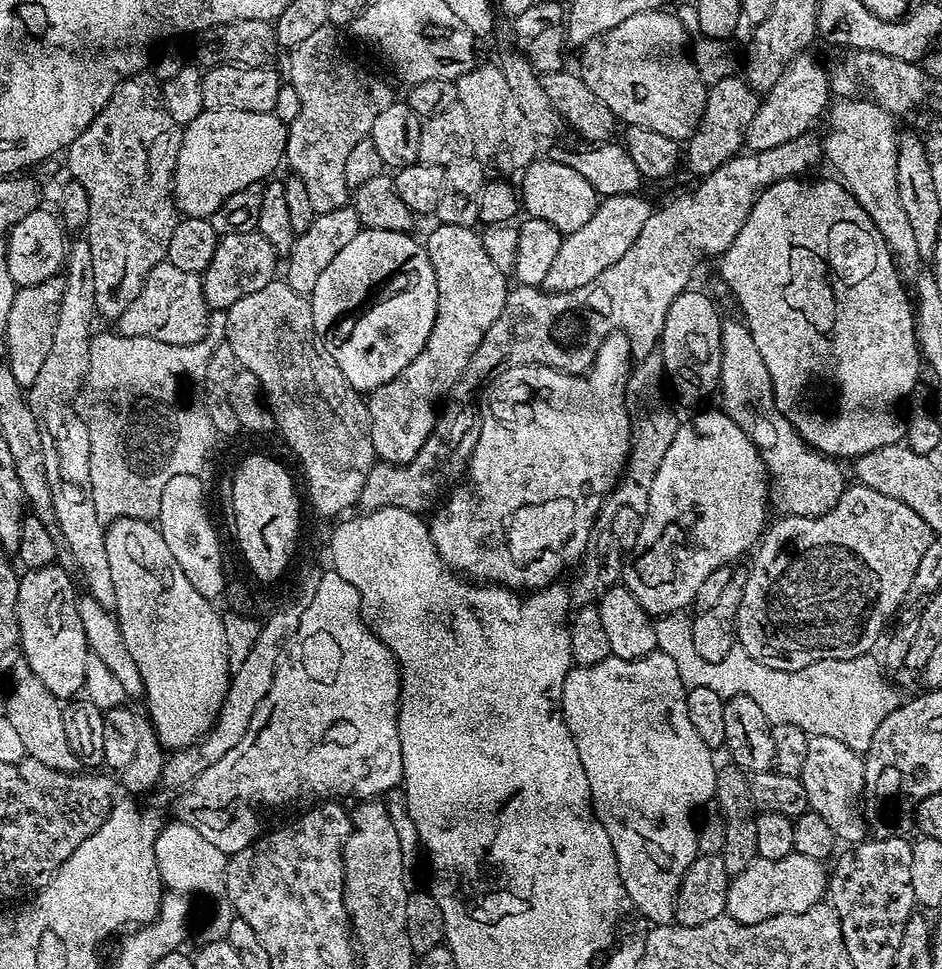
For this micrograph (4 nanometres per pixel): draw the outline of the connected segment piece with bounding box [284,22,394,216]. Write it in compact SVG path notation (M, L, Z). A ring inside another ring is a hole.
M326 23L310 38L291 49L287 79L298 90L298 118L288 125L286 164L306 186L310 206L317 216L345 207L350 200L346 182L346 158L358 142L369 139L374 118L394 103L392 88L384 80L363 72L340 45L340 36L331 23Z

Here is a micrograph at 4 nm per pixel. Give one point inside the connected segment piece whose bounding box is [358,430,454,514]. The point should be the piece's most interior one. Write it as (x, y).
(414, 486)

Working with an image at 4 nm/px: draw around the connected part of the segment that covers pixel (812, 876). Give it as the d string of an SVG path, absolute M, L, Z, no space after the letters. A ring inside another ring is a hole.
M796 851L791 852L786 858L774 858L773 860L757 858L750 866L746 866L746 870L742 870L737 876L729 879L726 894L727 915L743 924L753 924L778 914L802 914L825 899L829 873L826 868L824 872L824 867L825 865L821 861L806 858L806 854L798 854Z

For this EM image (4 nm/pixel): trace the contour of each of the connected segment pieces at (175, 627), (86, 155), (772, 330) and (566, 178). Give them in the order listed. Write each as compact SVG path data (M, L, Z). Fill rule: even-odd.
M121 516L120 519L113 520L107 525L104 537L106 538L106 558L110 562L110 578L114 578L114 586L116 587L114 615L116 621L120 624L122 638L126 642L126 650L130 650L130 658L134 658L134 662L142 674L144 696L146 701L148 700L148 712L152 715L152 724L156 727L156 736L168 747L168 750L191 748L200 737L211 730L217 714L220 713L222 702L226 698L230 669L228 666L226 630L221 613L216 613L216 608L212 605L215 603L209 597L198 594L198 590L194 590L194 586L190 586L186 574L182 574L182 566L178 566L178 558L174 558L170 546L166 546L159 527L152 520L139 520L136 516Z
M148 70L128 77L117 86L110 102L106 102L94 122L90 122L66 150L67 175L82 182L86 194L90 194L86 251L96 254L94 264L98 264L98 234L104 234L102 244L108 246L108 254L116 256L116 266L112 268L100 268L98 272L98 266L94 266L94 294L100 294L102 302L110 302L96 304L96 310L103 319L105 316L112 322L119 321L126 306L138 298L138 290L142 290L150 270L165 263L178 219L172 195L172 175L184 133L182 126L174 122L164 108L161 87L161 81ZM104 198L112 200L110 206L122 206L114 220L108 218L108 224L98 222L98 214L94 212L94 208L106 208Z
M812 178L779 180L757 195L742 230L738 230L734 242L719 257L719 279L727 284L728 291L733 297L736 295L736 300L744 311L742 319L747 324L754 343L758 345L762 362L766 362L766 370L770 370L776 404L786 414L786 418L790 418L800 437L812 448L823 452L825 456L855 458L875 448L905 439L906 420L902 415L902 405L912 395L913 388L917 387L919 380L916 379L920 376L920 364L922 368L920 341L916 339L916 314L909 289L908 292L904 289L907 288L905 281L900 279L900 272L892 261L890 250L882 234L878 234L866 210L862 210L862 206L843 183L835 179L832 179L833 181L808 179Z
M537 158L524 169L519 180L518 199L528 216L550 222L550 226L562 234L579 230L584 223L590 222L590 214L594 214L598 203L598 193L586 178L582 178L582 174L578 174L578 170L549 158Z

